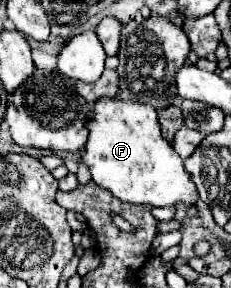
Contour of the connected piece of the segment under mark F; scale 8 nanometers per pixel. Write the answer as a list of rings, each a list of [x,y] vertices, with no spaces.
[[[101,98],[87,114],[89,140],[81,162],[89,168],[93,182],[109,190],[115,198],[149,206],[195,206],[199,200],[195,182],[187,176],[183,160],[161,136],[157,112],[149,104],[121,98]]]

